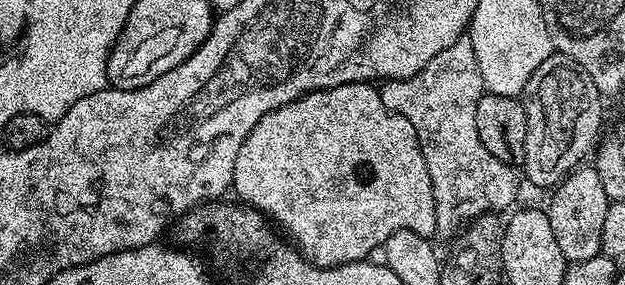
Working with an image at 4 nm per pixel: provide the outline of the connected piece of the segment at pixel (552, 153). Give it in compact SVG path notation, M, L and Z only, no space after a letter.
M553 52L534 69L525 84L522 101L526 108L523 177L528 177L536 186L555 187L585 161L583 158L587 156L588 149L590 154L597 145L596 137L604 122L605 99L598 92L594 80L586 76L577 62Z

